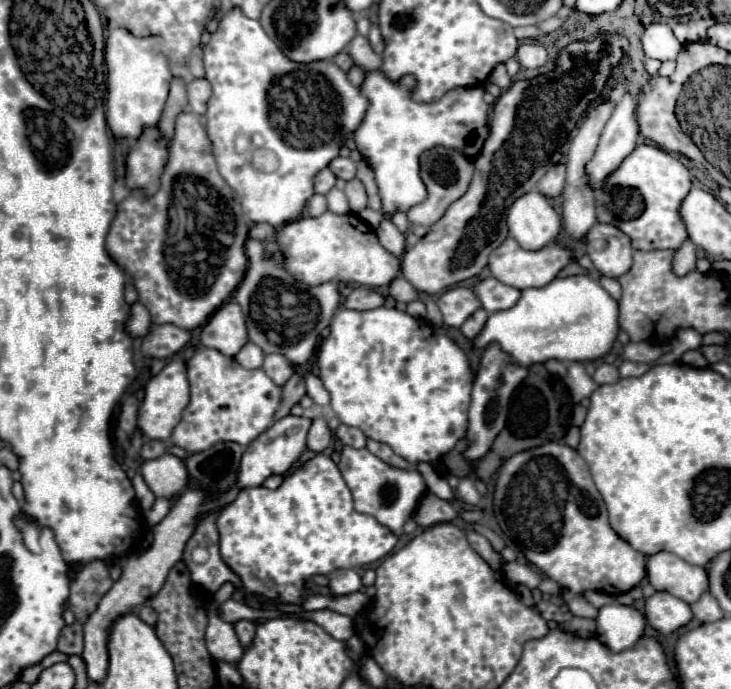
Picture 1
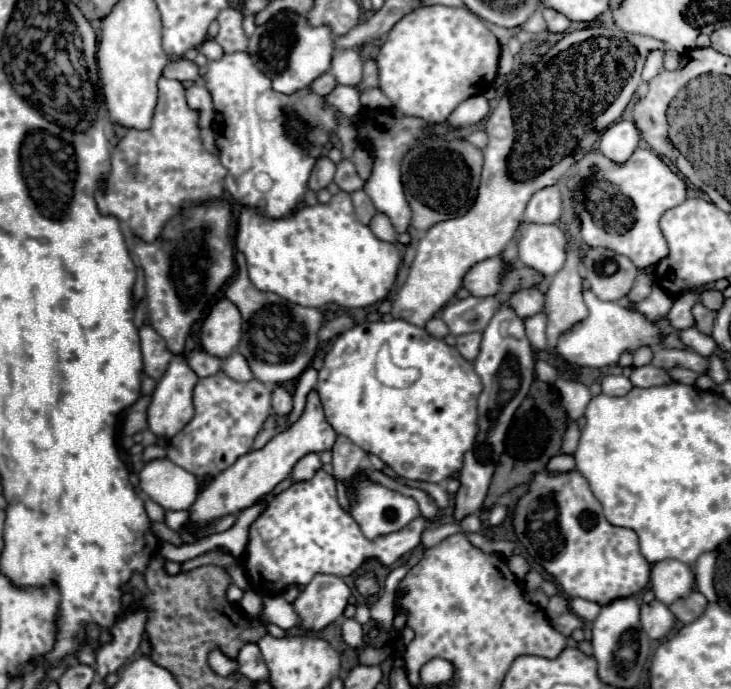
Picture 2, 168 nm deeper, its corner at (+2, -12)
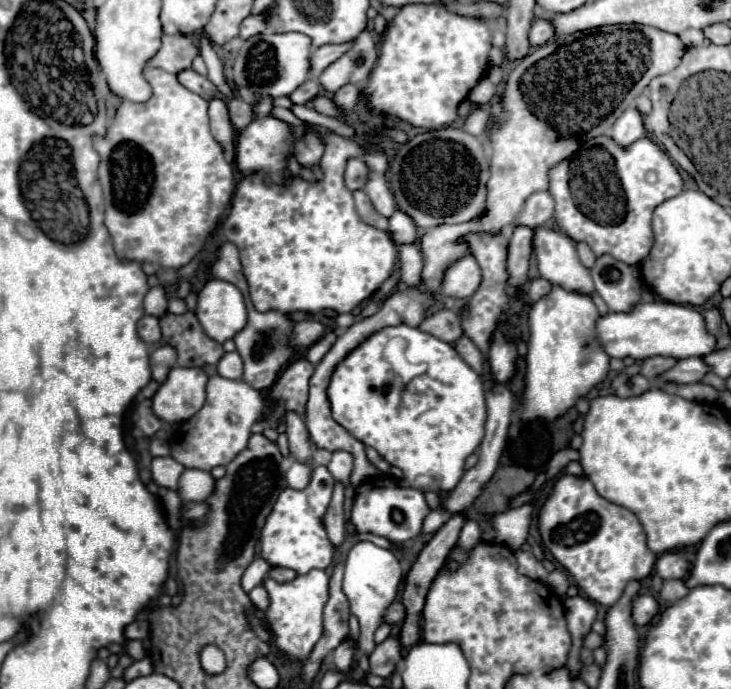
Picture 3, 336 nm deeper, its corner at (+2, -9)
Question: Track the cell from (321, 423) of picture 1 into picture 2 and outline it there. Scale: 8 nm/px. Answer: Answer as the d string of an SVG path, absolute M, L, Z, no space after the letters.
M307 454L303 456L295 466L293 466L293 472L291 472L291 478L295 482L305 482L309 480L311 476L315 476L315 472L321 468L321 460L319 460L319 454Z

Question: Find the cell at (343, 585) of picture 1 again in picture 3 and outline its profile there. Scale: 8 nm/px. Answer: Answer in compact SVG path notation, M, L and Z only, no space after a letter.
M313 569L307 575L297 575L289 583L275 583L273 579L265 579L263 585L271 597L271 605L265 615L279 651L285 655L285 659L291 661L307 659L323 633L323 607L329 597L329 575L321 569Z

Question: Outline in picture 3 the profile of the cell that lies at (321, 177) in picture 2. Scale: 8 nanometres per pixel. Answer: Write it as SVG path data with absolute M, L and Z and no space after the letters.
M315 131L307 133L305 139L299 139L295 143L295 155L297 155L297 161L303 165L303 167L317 167L321 157L323 157L323 141L319 139L319 135Z

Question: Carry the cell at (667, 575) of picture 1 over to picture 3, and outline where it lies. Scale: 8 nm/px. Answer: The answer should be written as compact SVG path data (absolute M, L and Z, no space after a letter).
M663 553L655 563L655 573L667 581L667 579L685 579L689 573L689 561L683 553Z

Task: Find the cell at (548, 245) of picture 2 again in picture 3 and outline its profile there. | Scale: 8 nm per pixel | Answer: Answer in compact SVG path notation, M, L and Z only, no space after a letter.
M533 229L533 251L537 255L537 269L543 279L561 285L569 291L591 295L595 291L589 271L581 265L571 237L557 229Z

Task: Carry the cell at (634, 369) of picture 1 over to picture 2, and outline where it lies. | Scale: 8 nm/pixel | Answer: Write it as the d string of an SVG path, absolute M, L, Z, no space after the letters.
M653 364L649 366L641 366L641 368L633 368L633 374L629 376L633 386L639 386L639 388L651 388L651 386L665 386L665 384L671 384L673 378L661 370L661 368L655 368Z

